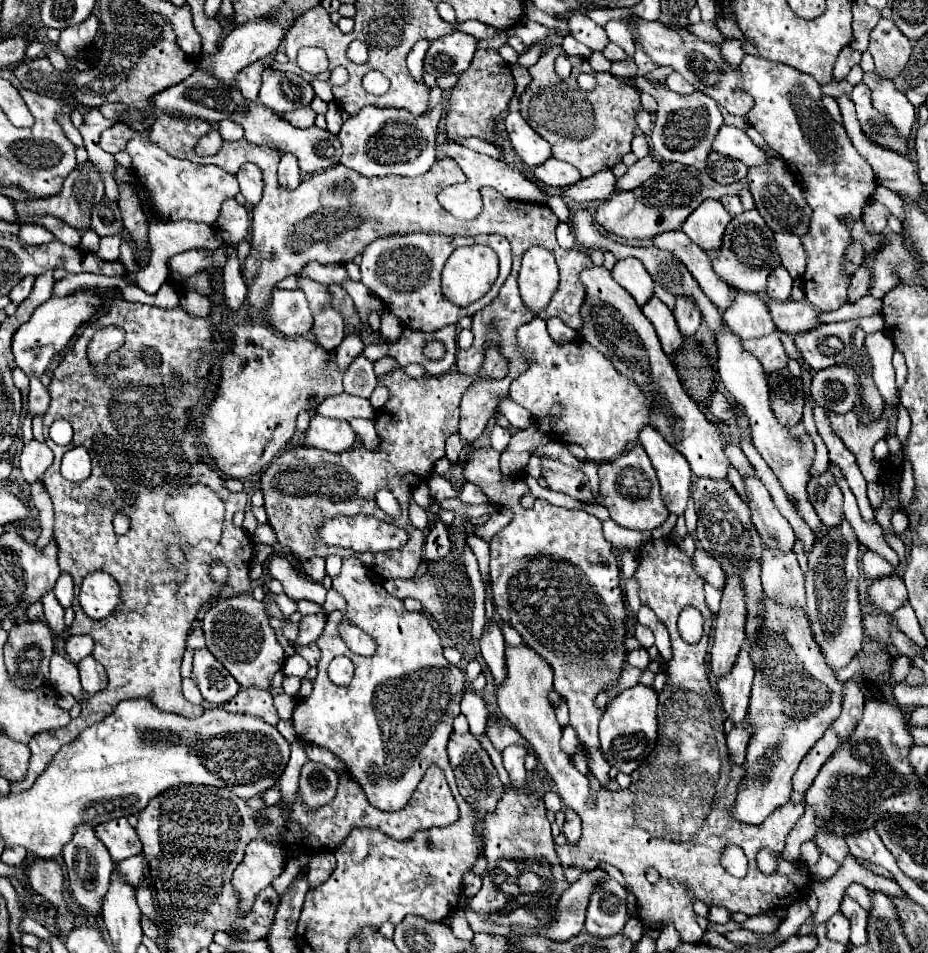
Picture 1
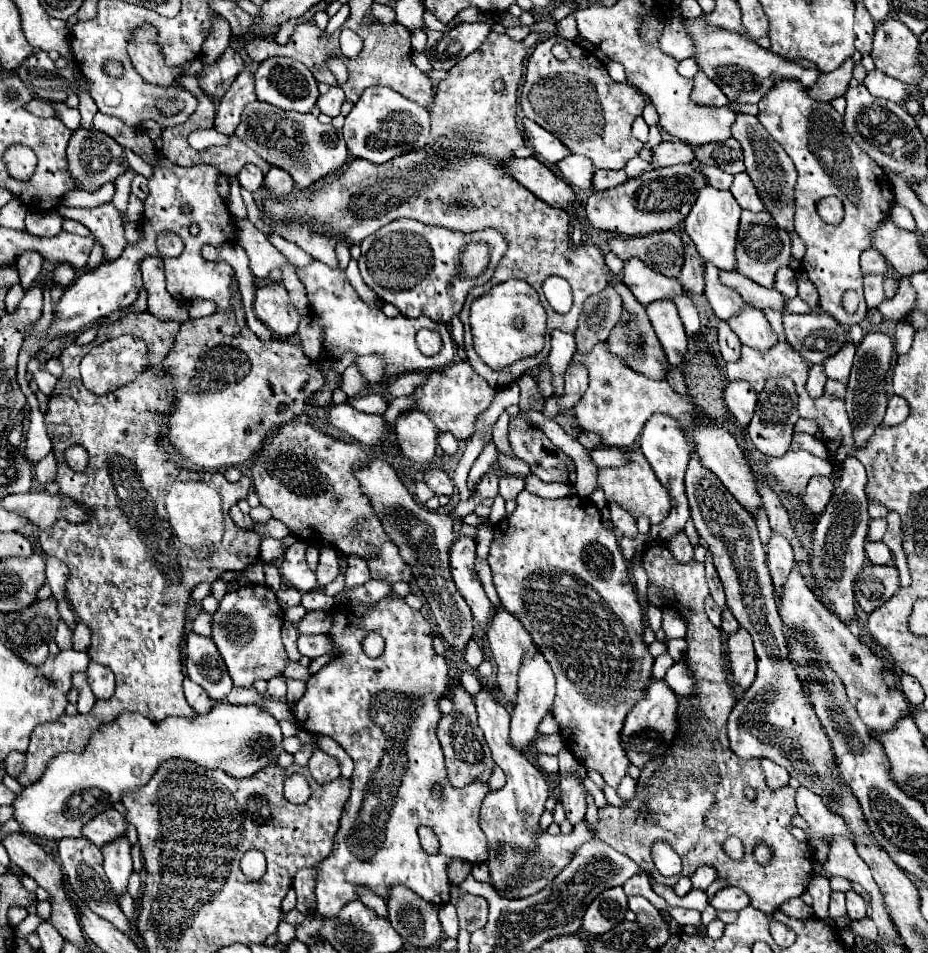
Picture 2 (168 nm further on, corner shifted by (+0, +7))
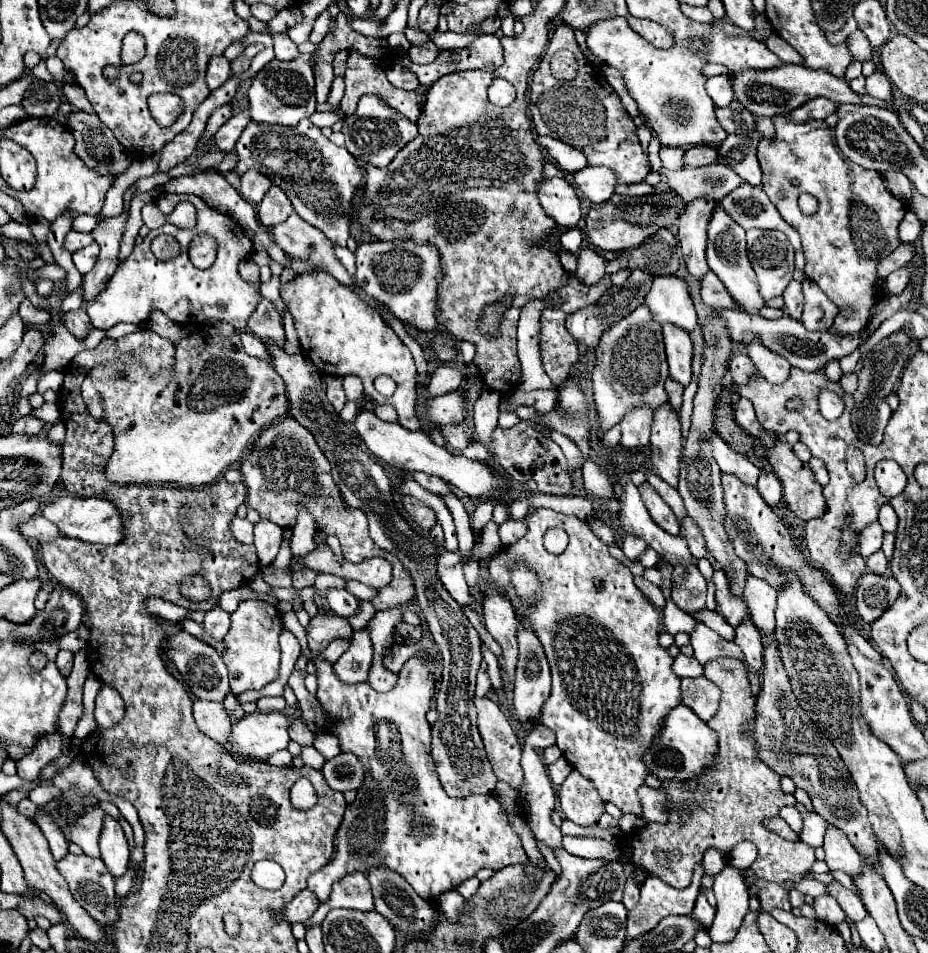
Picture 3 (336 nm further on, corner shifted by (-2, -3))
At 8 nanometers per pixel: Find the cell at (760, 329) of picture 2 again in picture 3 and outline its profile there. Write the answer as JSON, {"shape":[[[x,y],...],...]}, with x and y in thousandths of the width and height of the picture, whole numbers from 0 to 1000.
{"shape":[[[809,358],[803,362],[805,366],[805,373],[811,377],[816,389],[829,398],[831,402],[844,402],[850,393],[850,379],[844,375],[844,373],[837,373],[833,370],[831,366],[827,366],[822,360],[818,358]]]}

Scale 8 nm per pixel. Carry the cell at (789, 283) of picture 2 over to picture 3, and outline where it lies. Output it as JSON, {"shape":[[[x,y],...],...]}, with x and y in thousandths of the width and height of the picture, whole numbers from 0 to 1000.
{"shape":[[[852,295],[848,299],[848,303],[844,305],[844,316],[846,316],[846,326],[857,333],[863,335],[863,326],[865,326],[865,307],[863,307],[863,297],[861,295]]]}

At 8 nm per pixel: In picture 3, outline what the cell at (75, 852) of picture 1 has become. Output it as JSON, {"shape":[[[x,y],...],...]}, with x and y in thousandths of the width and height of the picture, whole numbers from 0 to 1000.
{"shape":[[[72,895],[66,903],[61,903],[64,916],[72,922],[74,927],[74,935],[79,937],[79,941],[83,943],[83,948],[87,948],[89,954],[94,954],[94,958],[111,973],[120,973],[124,971],[124,966],[128,964],[128,956],[124,950],[124,924],[120,920],[120,916],[113,912],[113,906],[109,901],[96,899],[96,897],[79,897]]]}

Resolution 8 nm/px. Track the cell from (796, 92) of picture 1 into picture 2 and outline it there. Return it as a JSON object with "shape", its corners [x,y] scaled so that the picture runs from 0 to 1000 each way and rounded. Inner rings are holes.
{"shape":[[[839,85],[820,106],[818,106],[818,127],[820,131],[831,140],[835,148],[842,150],[842,154],[848,158],[848,163],[855,167],[861,190],[857,194],[857,242],[861,249],[870,255],[870,265],[865,270],[865,282],[872,289],[872,293],[880,299],[883,312],[885,312],[885,324],[902,335],[906,341],[921,341],[928,339],[934,331],[934,326],[926,326],[921,331],[911,328],[906,320],[906,312],[913,303],[921,303],[930,307],[930,286],[926,280],[926,268],[941,257],[941,240],[945,240],[960,224],[962,219],[962,203],[956,190],[954,179],[934,163],[930,161],[915,140],[908,135],[908,123],[895,112],[895,108],[883,108],[876,106],[870,95],[859,85]],[[900,205],[906,209],[911,217],[911,230],[904,236],[891,236],[880,226],[880,213],[887,207]]]}

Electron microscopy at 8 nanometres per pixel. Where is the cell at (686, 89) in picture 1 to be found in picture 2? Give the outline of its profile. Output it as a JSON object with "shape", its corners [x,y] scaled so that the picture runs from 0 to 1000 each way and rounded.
{"shape":[[[745,60],[745,62],[736,62],[736,64],[732,66],[732,77],[734,77],[736,81],[740,81],[740,83],[747,83],[751,75],[753,75],[753,72],[751,72],[751,64],[747,64],[747,60]]]}

